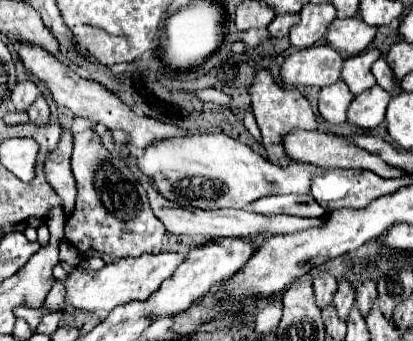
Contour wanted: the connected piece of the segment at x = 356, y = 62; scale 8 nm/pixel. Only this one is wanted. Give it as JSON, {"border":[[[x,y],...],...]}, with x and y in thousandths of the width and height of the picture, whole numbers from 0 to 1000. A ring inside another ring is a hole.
{"border":[[[896,144],[896,150],[881,150],[872,161],[857,161],[857,167],[843,167],[833,179],[833,196],[828,196],[828,232],[838,238],[838,249],[847,255],[847,267],[857,279],[872,279],[877,267],[896,261],[910,249],[906,238],[906,220],[896,214],[896,191],[920,167],[920,150],[910,144]]]}

